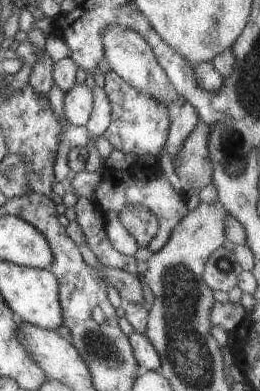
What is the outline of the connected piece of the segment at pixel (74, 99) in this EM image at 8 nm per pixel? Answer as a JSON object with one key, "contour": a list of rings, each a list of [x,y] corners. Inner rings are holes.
{"contour":[[[78,83],[65,92],[64,115],[69,123],[76,127],[86,125],[93,109],[93,90],[85,84]]]}

